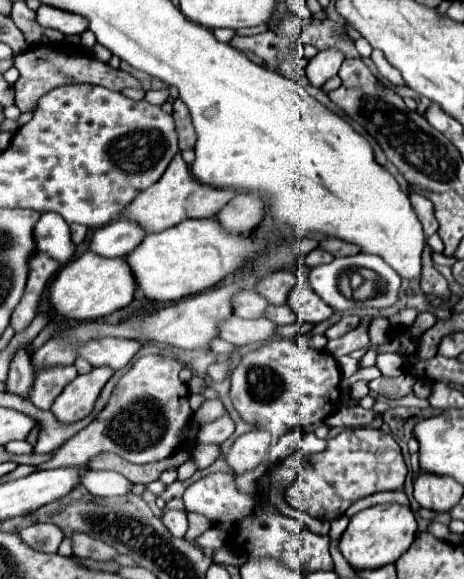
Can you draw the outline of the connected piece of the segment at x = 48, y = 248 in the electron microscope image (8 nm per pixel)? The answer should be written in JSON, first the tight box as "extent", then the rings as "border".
{"extent":[35,213,75,265],"border":[[[57,213],[41,215],[39,223],[35,225],[35,245],[37,245],[37,251],[49,255],[61,265],[65,265],[75,253],[69,225]]]}

